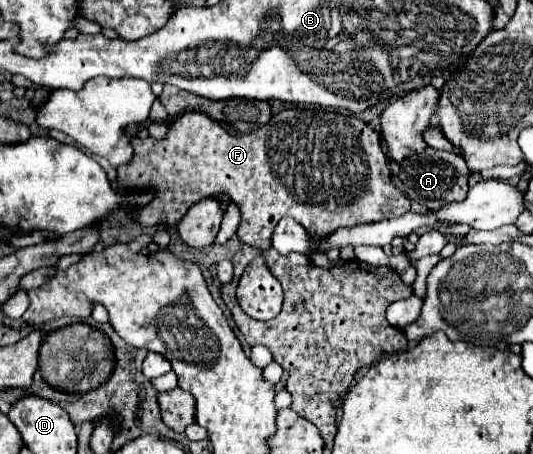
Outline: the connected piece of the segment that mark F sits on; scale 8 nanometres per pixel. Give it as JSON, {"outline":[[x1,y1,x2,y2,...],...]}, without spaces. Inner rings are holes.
{"outline":[[284,109,276,113,268,121,268,125,262,125,252,133,228,133,212,117,186,111,170,125,164,141,154,141,150,137,142,141,136,137,132,139,132,147,134,157,128,165,122,165,118,169,116,185,126,193,152,191,154,199,148,205,130,209,132,219,142,227,162,223,176,225,196,201,226,193,230,201,236,203,242,211,242,221,238,227,240,241,258,249,268,249,270,235,282,217,292,217,308,231,322,237,338,227,374,223,400,217,410,211,410,199,392,185,386,165,388,157,380,149,380,133,364,121,340,113]]}

